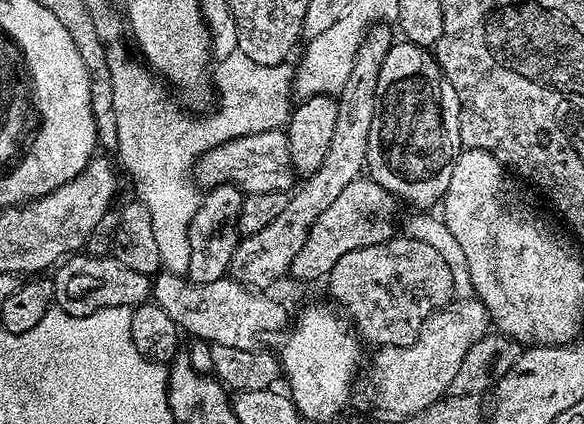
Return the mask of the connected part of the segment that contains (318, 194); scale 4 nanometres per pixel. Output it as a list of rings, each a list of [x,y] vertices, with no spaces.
[[[372,24],[364,39],[355,47],[353,67],[346,84],[338,95],[338,121],[334,124],[334,136],[330,148],[326,148],[326,160],[318,172],[307,175],[295,187],[286,208],[262,232],[241,237],[238,248],[232,257],[231,277],[243,286],[251,286],[261,292],[267,291],[283,274],[287,275],[292,267],[294,256],[306,244],[306,236],[318,220],[318,216],[330,208],[332,201],[346,189],[354,179],[365,173],[368,164],[368,145],[370,144],[370,124],[374,124],[374,108],[378,92],[378,72],[382,72],[382,60],[392,46],[394,35],[384,24]]]

